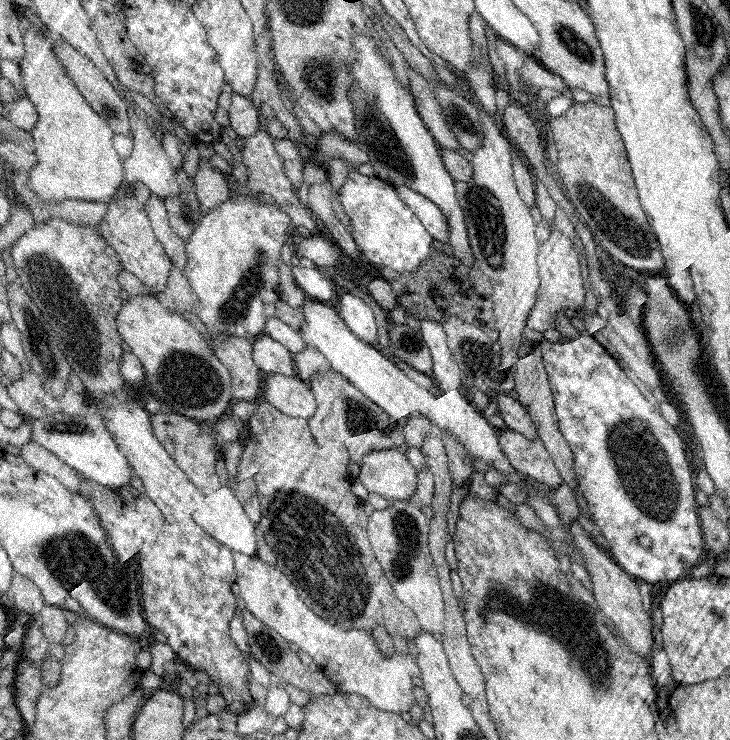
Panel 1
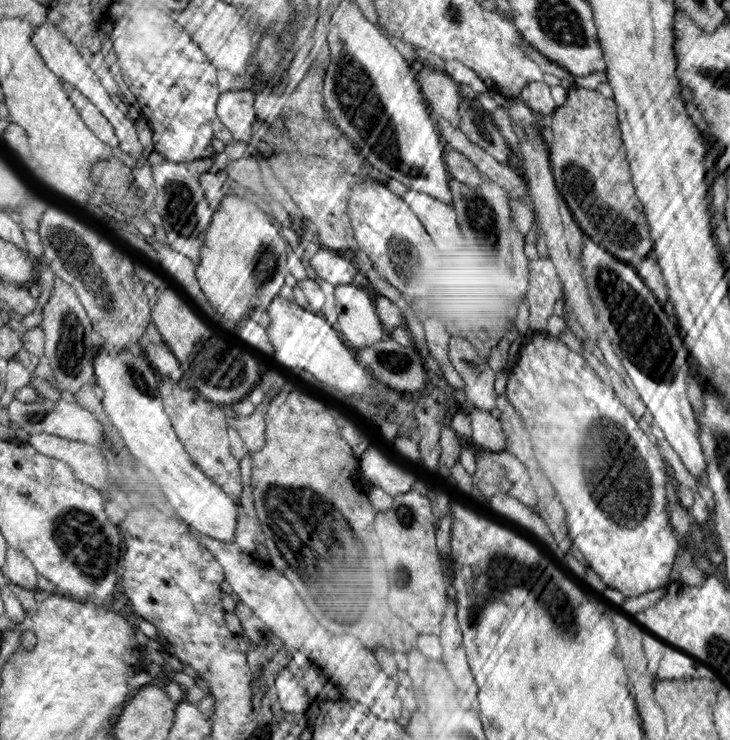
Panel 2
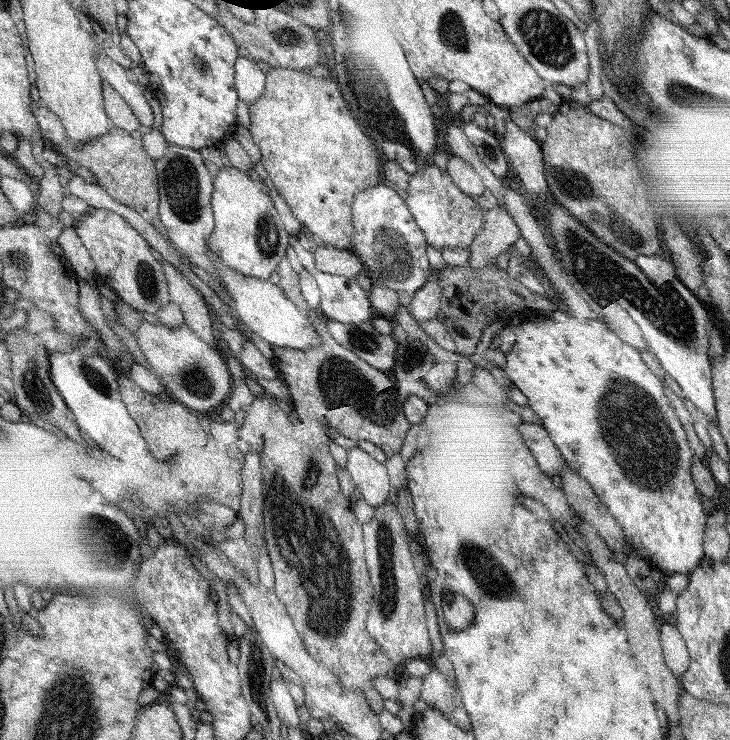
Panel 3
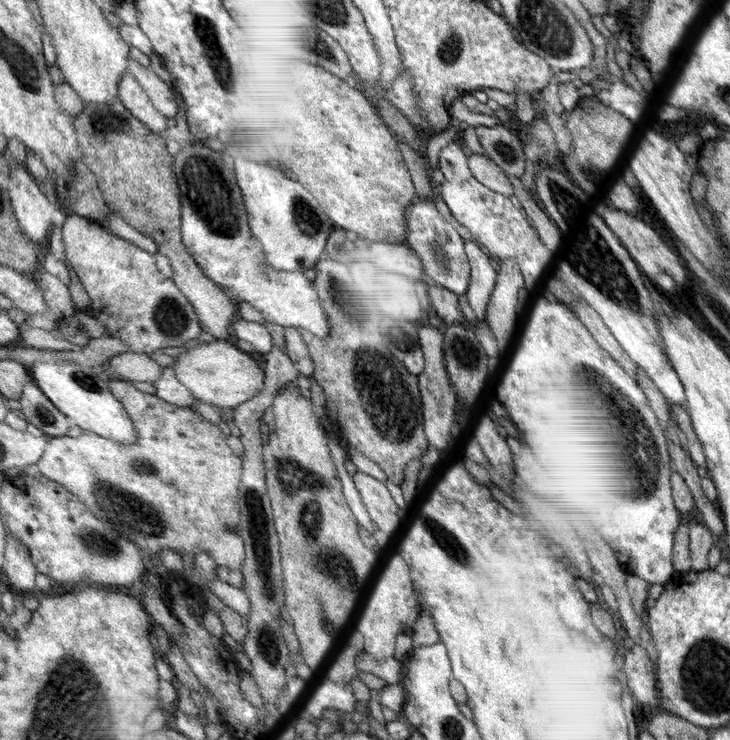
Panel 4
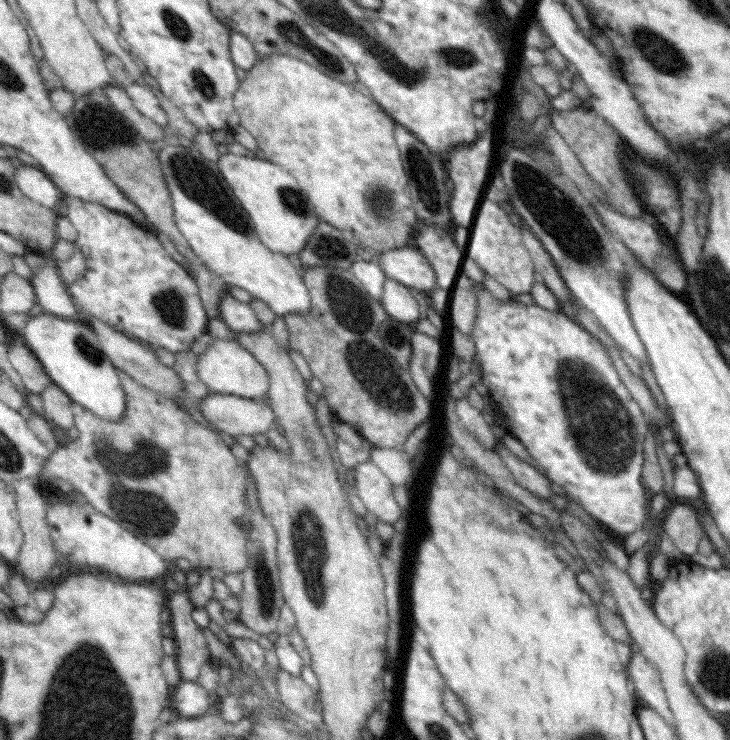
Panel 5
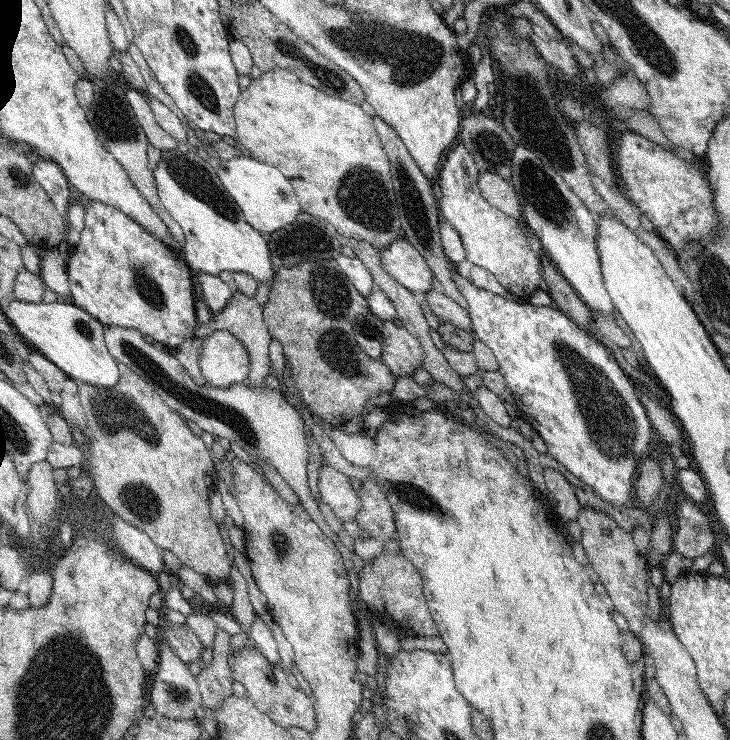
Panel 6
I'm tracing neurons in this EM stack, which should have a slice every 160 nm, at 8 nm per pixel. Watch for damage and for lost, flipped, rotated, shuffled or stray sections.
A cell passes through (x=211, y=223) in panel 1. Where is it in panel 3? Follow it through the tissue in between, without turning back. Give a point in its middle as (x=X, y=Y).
(x=248, y=236)

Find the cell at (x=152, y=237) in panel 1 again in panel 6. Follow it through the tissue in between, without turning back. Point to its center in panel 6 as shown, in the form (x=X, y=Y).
(x=129, y=279)

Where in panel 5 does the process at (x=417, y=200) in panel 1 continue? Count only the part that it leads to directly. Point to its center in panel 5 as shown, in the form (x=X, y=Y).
(x=485, y=233)

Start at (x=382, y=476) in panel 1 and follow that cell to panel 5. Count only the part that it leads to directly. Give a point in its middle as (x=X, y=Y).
(x=375, y=490)

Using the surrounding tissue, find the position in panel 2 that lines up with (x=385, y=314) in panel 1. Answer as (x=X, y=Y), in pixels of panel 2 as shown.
(x=385, y=329)

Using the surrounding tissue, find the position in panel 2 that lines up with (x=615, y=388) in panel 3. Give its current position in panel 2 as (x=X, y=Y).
(x=589, y=412)

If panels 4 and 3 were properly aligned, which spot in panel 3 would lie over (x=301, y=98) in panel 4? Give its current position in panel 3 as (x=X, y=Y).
(x=279, y=98)

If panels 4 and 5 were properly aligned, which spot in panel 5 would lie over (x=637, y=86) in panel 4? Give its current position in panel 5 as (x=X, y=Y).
(x=623, y=80)

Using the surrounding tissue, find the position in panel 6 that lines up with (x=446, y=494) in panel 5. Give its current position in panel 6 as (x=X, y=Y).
(x=486, y=494)

